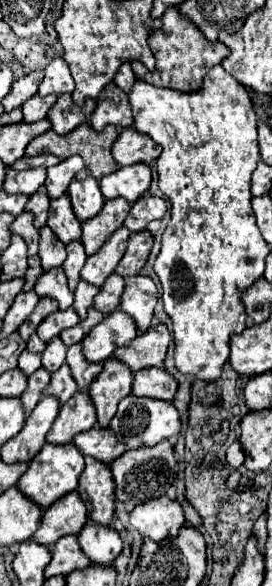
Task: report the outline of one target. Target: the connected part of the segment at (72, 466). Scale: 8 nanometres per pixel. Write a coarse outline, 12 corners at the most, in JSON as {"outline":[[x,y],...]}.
{"outline":[[44,444],[16,488],[42,510],[76,490],[84,458]]}

